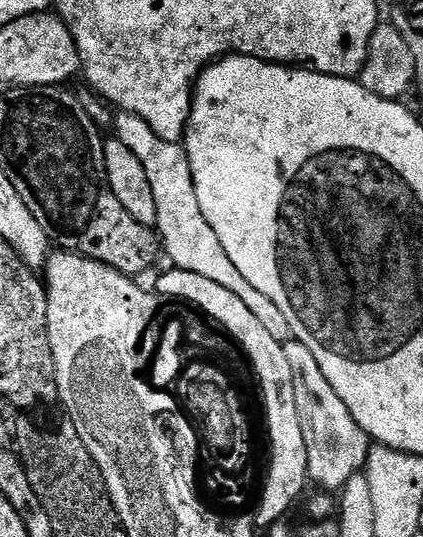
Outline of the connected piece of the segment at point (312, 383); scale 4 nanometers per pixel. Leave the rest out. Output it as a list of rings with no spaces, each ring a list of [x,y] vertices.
[[[292,338],[284,341],[287,362],[291,362],[291,378],[295,382],[295,410],[299,410],[299,422],[307,448],[309,480],[327,488],[340,490],[347,481],[358,475],[365,467],[371,441],[365,431],[351,418],[351,410],[343,406],[343,398],[331,390],[331,382],[323,378],[315,354]]]

